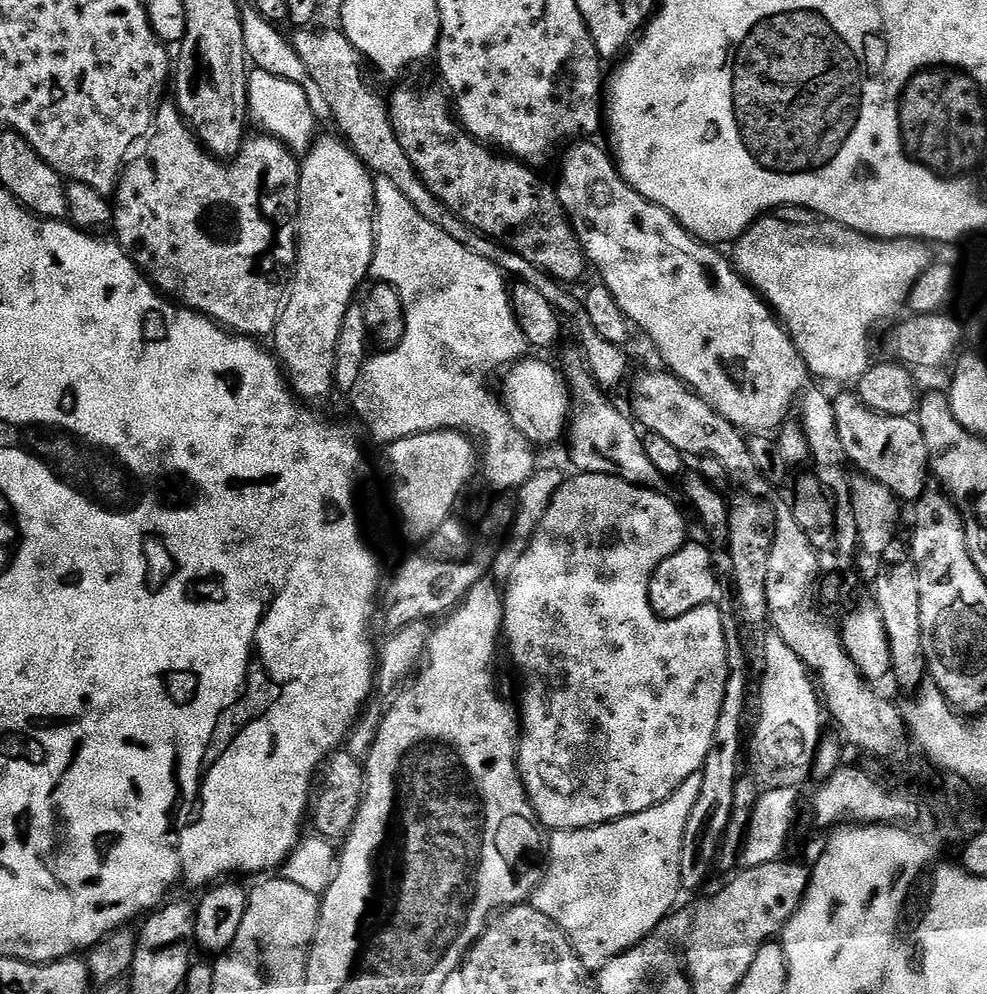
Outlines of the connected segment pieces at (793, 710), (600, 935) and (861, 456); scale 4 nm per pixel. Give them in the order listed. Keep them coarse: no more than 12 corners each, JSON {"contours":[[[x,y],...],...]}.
{"contours":[[[764,636],[752,736],[761,789],[813,771],[826,722],[817,681]],[[701,771],[650,810],[561,828],[530,903],[589,972],[682,895]],[[832,409],[847,463],[915,502],[930,481],[915,419],[870,410]]]}

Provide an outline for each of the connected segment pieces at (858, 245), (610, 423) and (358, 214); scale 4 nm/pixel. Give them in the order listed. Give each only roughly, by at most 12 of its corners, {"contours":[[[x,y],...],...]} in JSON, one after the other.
{"contours":[[[761,216],[736,271],[813,377],[859,381],[923,240]],[[566,353],[566,432],[575,471],[667,493],[631,415]],[[302,156],[296,267],[270,337],[293,393],[334,392],[376,245],[373,173]]]}

